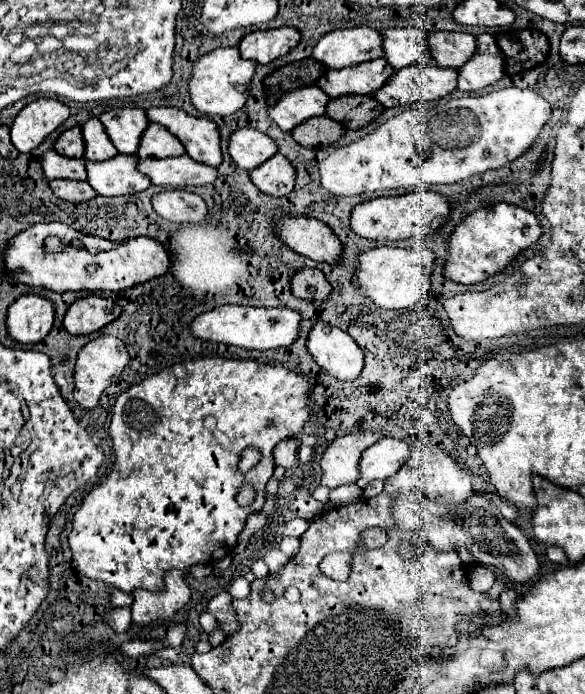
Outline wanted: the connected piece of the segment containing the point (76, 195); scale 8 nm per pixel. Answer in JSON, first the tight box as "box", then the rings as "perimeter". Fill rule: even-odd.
{"box":[50,180,96,202],"perimeter":[[[50,180],[52,192],[66,202],[86,202],[96,196],[94,188],[88,182],[78,180]]]}

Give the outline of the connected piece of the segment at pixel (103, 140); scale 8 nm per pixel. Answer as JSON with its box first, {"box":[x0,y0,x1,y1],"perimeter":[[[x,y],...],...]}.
{"box":[82,118,116,162],"perimeter":[[[90,118],[82,126],[84,142],[86,142],[86,160],[90,162],[102,162],[116,156],[116,146],[108,140],[108,134],[104,132],[104,124],[100,124],[98,118]]]}

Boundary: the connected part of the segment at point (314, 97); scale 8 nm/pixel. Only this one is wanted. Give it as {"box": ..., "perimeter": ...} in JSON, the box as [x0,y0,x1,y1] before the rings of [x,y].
{"box":[270,86,330,132],"perimeter":[[[306,86],[294,92],[288,92],[276,106],[270,108],[270,118],[284,130],[292,132],[298,124],[306,122],[308,118],[322,116],[324,108],[328,106],[330,96],[322,92],[318,86]]]}

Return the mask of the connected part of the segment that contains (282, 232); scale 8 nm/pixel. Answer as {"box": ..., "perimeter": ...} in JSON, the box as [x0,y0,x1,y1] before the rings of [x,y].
{"box":[278,216,344,264],"perimeter":[[[292,216],[292,218],[280,218],[278,226],[280,226],[278,236],[294,252],[308,256],[314,262],[340,264],[344,246],[334,236],[334,232],[320,220]]]}

